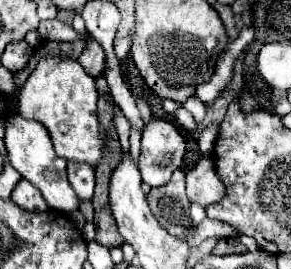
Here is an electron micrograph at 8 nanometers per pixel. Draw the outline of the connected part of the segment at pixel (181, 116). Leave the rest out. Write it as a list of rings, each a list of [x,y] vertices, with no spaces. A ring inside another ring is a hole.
[[[180,107],[180,109],[178,109],[176,113],[174,113],[174,119],[176,123],[179,126],[182,126],[184,129],[192,131],[197,129],[194,117],[192,117],[192,115],[188,111],[186,111],[184,107]]]

